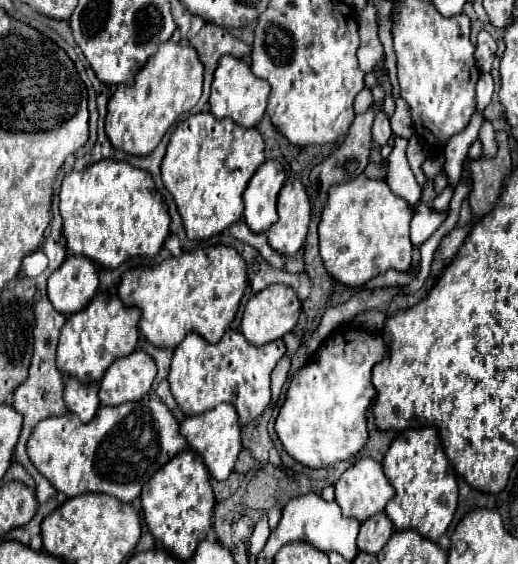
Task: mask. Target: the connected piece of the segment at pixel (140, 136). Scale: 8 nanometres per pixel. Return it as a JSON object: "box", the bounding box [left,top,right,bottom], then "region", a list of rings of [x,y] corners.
{"box":[105,41,203,155],"region":[[[167,41],[143,65],[141,73],[137,73],[135,85],[117,87],[117,91],[109,99],[105,131],[111,145],[129,155],[149,155],[161,143],[167,129],[197,105],[201,87],[203,65],[197,57],[197,51],[185,41]]]}

